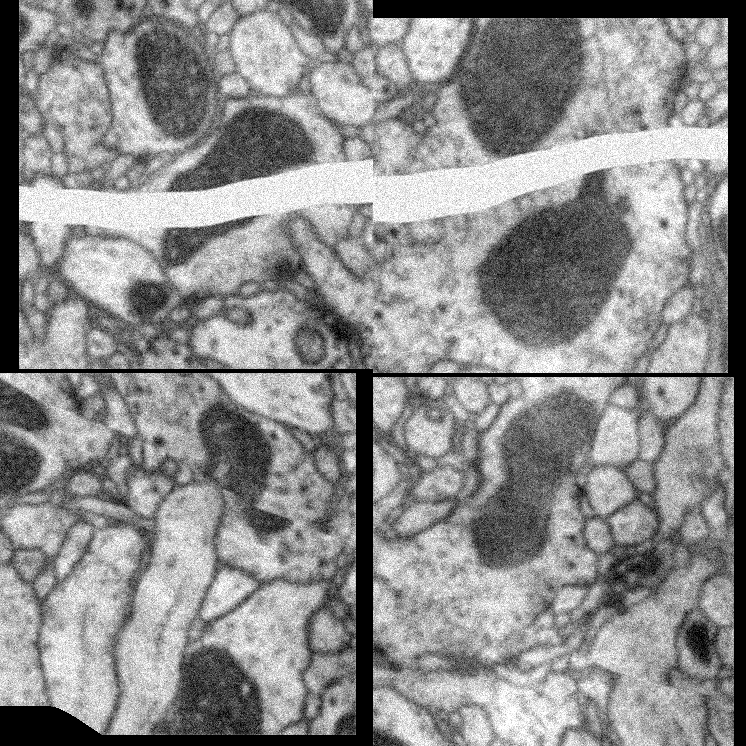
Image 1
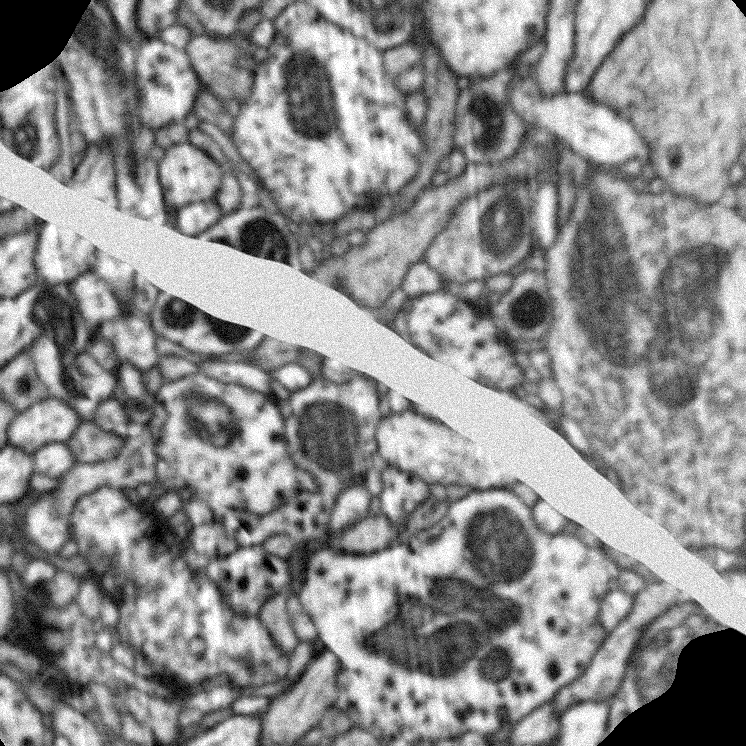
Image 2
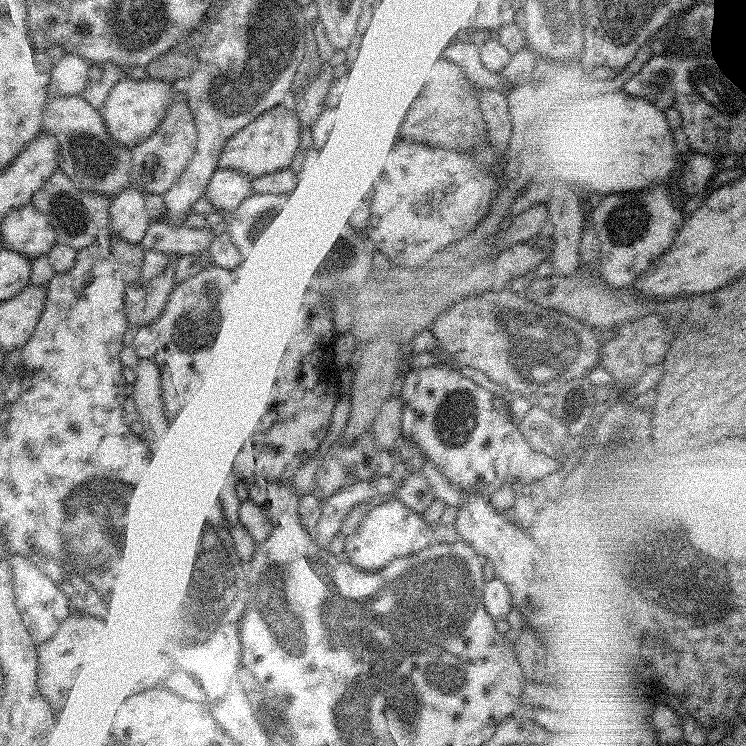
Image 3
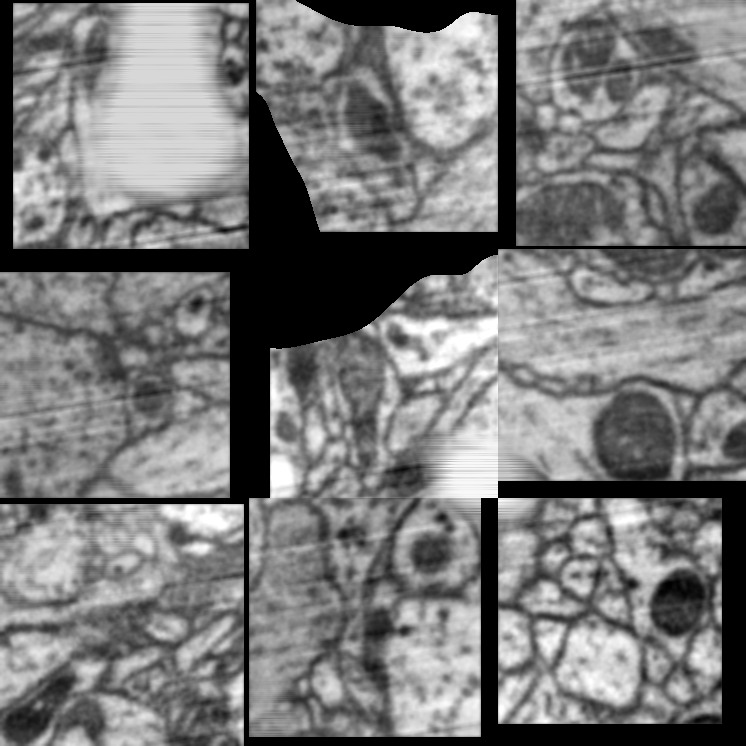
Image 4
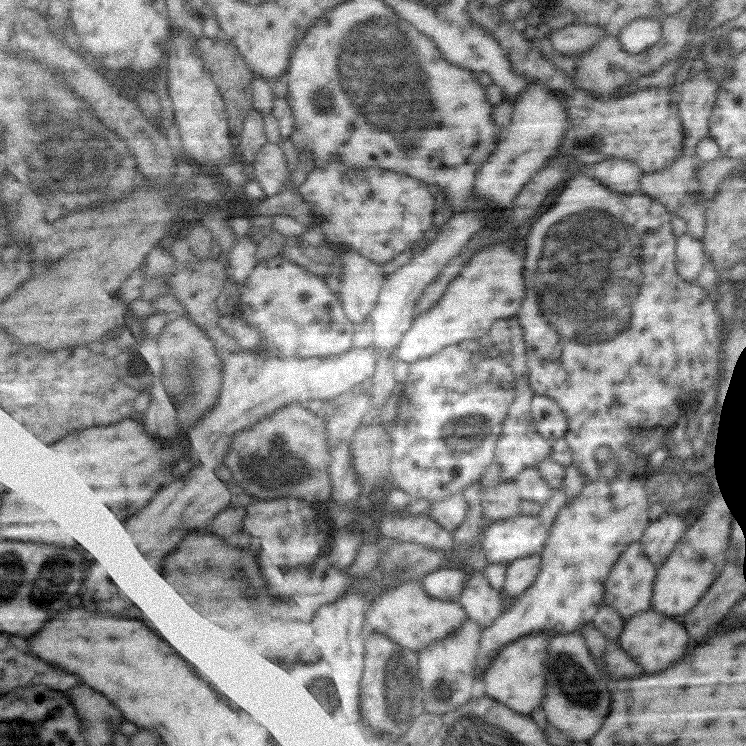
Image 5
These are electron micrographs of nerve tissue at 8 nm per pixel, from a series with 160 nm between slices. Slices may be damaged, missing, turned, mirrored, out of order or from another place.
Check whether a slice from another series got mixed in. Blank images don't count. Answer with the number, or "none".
1

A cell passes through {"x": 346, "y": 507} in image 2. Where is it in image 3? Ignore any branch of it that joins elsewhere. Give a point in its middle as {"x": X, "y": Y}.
{"x": 334, "y": 508}

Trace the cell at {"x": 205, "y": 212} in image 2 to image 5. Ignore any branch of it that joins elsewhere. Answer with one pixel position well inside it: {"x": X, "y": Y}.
{"x": 445, "y": 583}

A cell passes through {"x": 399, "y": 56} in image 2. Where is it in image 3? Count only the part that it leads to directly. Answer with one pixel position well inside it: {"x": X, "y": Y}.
{"x": 564, "y": 209}

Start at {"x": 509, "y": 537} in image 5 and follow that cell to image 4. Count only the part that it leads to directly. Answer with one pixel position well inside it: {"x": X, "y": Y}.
{"x": 589, "y": 538}

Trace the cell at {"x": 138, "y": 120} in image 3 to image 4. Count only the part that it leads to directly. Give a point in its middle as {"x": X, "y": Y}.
{"x": 599, "y": 663}

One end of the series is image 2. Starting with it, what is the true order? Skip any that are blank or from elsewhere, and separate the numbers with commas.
2, 3, 5, 4

